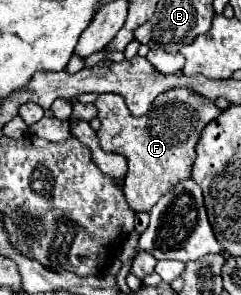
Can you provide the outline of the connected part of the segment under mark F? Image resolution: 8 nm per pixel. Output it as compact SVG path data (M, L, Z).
M187 88L163 92L159 98L155 98L151 110L141 118L133 118L123 98L119 98L117 94L99 94L93 104L99 112L97 118L101 120L101 128L97 132L101 148L119 152L129 162L129 174L125 178L123 192L127 204L135 212L149 212L151 206L175 182L181 182L183 178L191 176L195 144L199 140L199 134L205 128L205 124L209 124L213 118L221 114L215 102Z

